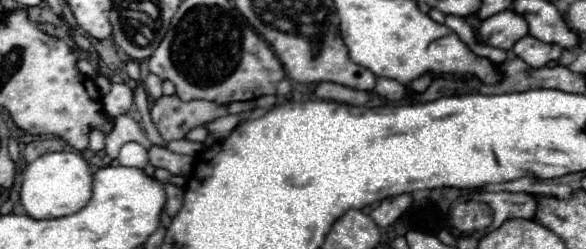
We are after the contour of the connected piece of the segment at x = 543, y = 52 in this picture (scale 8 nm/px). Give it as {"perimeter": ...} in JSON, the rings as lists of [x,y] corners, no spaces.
{"perimeter":[[[526,35],[526,37],[522,37],[522,39],[514,45],[512,51],[514,51],[522,61],[526,61],[530,67],[538,69],[538,67],[548,65],[550,61],[558,61],[558,59],[560,59],[560,53],[562,53],[562,47],[542,43],[542,41],[538,41],[536,37]]]}

